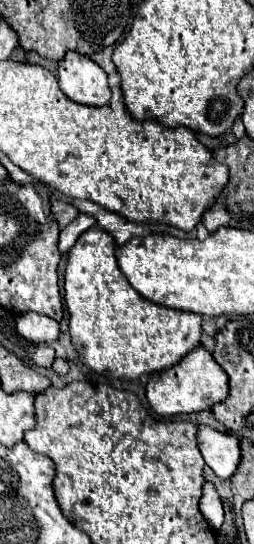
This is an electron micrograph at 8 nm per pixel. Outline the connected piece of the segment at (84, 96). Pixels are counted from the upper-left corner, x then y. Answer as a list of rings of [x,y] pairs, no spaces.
[[[68,50],[56,72],[60,90],[78,104],[104,106],[110,100],[108,76],[88,56]]]

